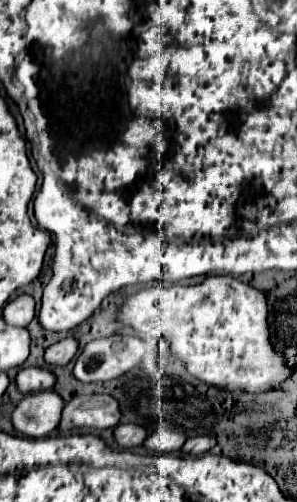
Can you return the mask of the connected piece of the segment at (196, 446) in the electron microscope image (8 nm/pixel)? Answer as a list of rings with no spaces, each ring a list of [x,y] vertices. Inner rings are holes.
[[[196,436],[196,438],[188,438],[188,440],[186,440],[186,444],[182,446],[182,452],[184,452],[184,454],[190,454],[190,456],[198,456],[198,454],[210,452],[214,446],[216,446],[214,438]]]

